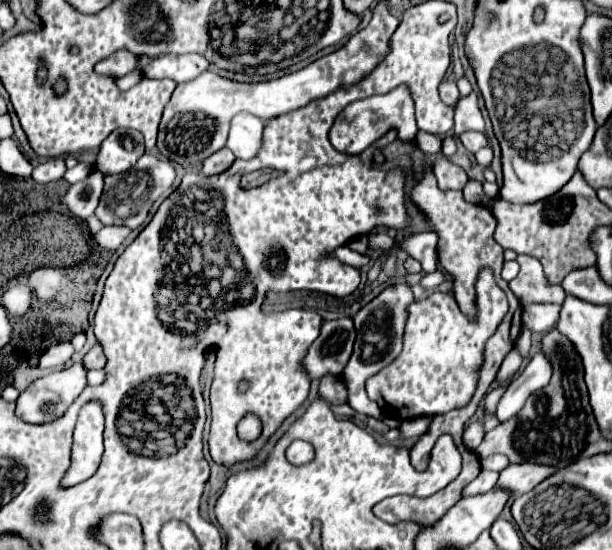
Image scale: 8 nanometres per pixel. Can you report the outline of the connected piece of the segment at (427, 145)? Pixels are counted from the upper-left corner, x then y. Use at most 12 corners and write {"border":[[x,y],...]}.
{"border":[[419,130],[416,141],[426,154],[442,150],[442,140],[436,135]]}

